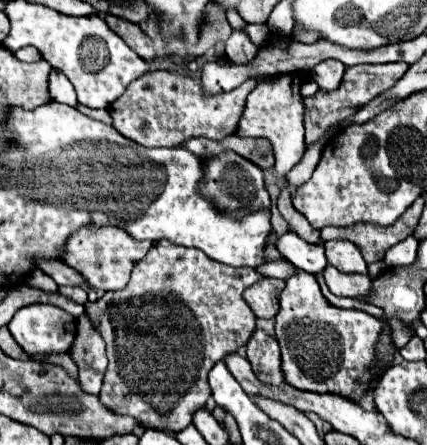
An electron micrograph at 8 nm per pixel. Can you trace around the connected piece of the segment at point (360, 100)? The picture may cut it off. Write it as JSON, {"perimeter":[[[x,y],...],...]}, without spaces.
{"perimeter":[[[395,62],[395,64],[357,64],[345,70],[345,76],[339,84],[337,90],[333,92],[323,92],[319,90],[313,96],[303,98],[303,106],[305,106],[305,144],[315,144],[317,140],[321,140],[325,134],[329,134],[331,130],[335,130],[337,126],[341,126],[345,120],[351,120],[355,116],[355,112],[365,106],[367,102],[371,102],[375,96],[387,92],[407,70],[409,66],[405,62]]]}

